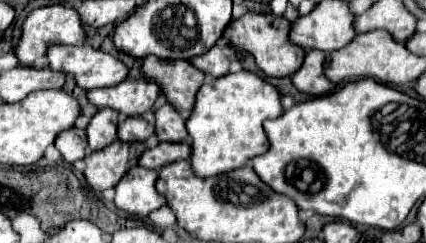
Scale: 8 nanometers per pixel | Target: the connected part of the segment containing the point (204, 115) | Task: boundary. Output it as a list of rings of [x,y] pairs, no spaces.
[[[250,71],[228,73],[218,79],[208,77],[196,95],[194,109],[186,119],[186,129],[192,139],[190,167],[198,177],[212,177],[248,163],[248,159],[268,151],[268,139],[262,129],[266,119],[276,119],[282,113],[280,93],[274,85]]]

